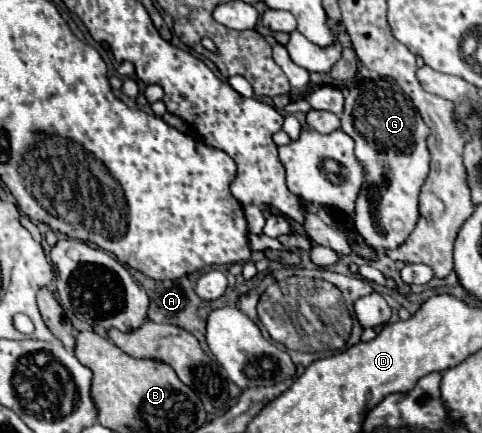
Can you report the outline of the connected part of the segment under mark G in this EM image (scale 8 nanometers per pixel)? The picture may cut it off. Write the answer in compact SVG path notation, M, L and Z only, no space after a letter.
M370 79L348 89L342 131L356 141L356 155L366 171L354 211L356 231L374 249L398 247L410 235L420 217L418 195L430 165L430 153L426 147L428 127L398 83Z

